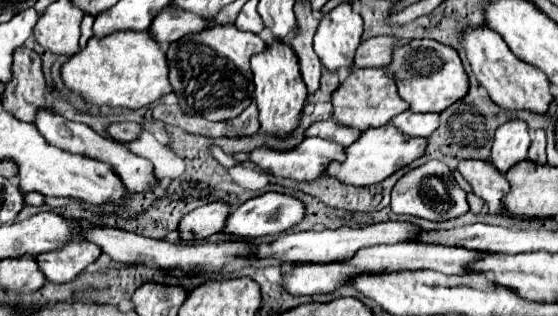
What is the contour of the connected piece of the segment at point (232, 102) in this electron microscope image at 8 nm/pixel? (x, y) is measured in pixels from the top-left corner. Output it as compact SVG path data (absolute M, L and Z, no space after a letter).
M214 26L198 34L188 34L170 44L166 56L170 64L170 84L178 96L180 108L190 116L202 116L212 122L232 120L254 98L250 56L266 48L264 40L236 26Z

